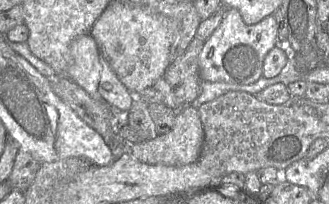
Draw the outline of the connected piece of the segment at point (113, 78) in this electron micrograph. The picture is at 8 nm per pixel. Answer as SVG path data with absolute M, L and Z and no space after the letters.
M102 56L101 66L98 95L121 112L128 113L134 100L134 94L125 87L108 61Z

